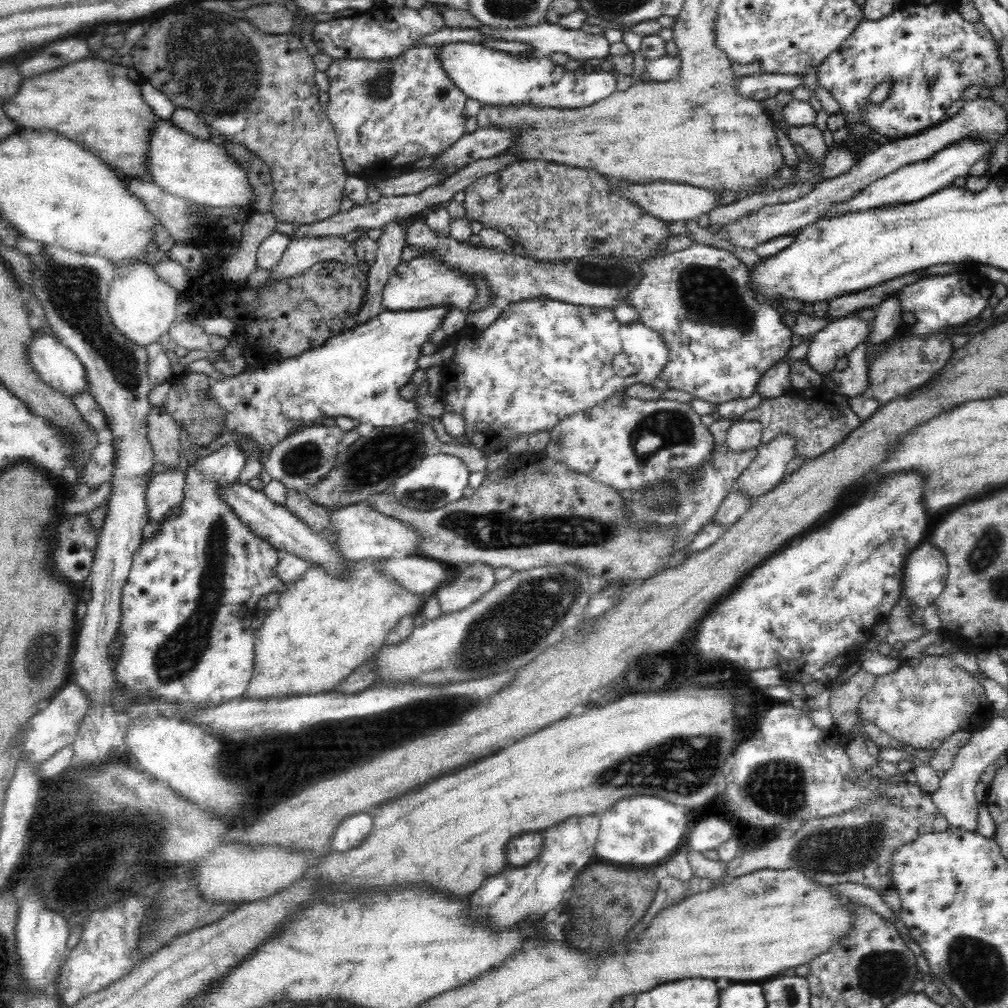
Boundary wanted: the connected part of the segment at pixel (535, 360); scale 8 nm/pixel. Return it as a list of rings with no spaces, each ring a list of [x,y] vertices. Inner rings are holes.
[[[538,297],[529,301],[521,301],[509,303],[500,316],[482,331],[473,329],[470,326],[460,332],[458,336],[453,336],[452,340],[447,340],[448,345],[454,346],[454,354],[448,362],[442,362],[441,375],[442,384],[440,394],[438,395],[443,404],[443,416],[445,413],[459,414],[464,420],[464,446],[482,450],[486,455],[491,453],[499,453],[505,449],[507,444],[512,443],[515,439],[536,432],[551,432],[553,427],[569,415],[576,414],[576,411],[585,411],[597,404],[604,403],[606,399],[612,396],[628,397],[626,388],[634,384],[642,384],[644,386],[653,386],[660,379],[661,372],[668,362],[668,347],[665,346],[664,339],[657,334],[656,331],[648,329],[645,325],[641,325],[637,320],[630,324],[621,324],[615,316],[615,312],[603,307],[575,306],[574,303],[559,302],[551,298]]]

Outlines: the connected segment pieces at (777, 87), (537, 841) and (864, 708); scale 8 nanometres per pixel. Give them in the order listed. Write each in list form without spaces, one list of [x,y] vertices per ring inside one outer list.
[[[756,73],[737,78],[740,94],[752,100],[765,101],[774,98],[779,92],[793,92],[802,85],[803,77],[796,74]]]
[[[535,831],[512,837],[507,842],[505,850],[508,866],[527,866],[535,861],[543,850],[543,835],[540,831]]]
[[[920,655],[906,660],[896,672],[878,675],[874,686],[862,697],[858,712],[890,738],[913,749],[937,750],[958,731],[970,732],[993,716],[984,687],[971,672],[944,655]]]

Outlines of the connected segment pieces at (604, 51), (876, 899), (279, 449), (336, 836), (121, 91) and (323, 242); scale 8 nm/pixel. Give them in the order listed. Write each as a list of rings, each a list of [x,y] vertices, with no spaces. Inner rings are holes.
[[[546,22],[537,24],[536,26],[513,28],[510,30],[492,28],[490,26],[483,25],[478,28],[478,31],[482,34],[487,34],[487,36],[492,36],[493,34],[493,36],[499,38],[500,40],[525,42],[526,44],[533,46],[536,52],[542,53],[547,58],[550,58],[550,54],[554,54],[554,52],[568,54],[570,59],[583,60],[585,63],[598,62],[610,57],[609,48],[611,43],[604,35],[588,34],[582,29],[568,29],[560,26],[559,24]]]
[[[843,882],[842,884],[832,885],[831,889],[847,896],[853,902],[860,902],[861,905],[868,906],[868,909],[872,910],[874,914],[880,914],[880,918],[891,922],[895,927],[899,919],[901,920],[901,913],[892,910],[882,900],[881,896],[871,888],[868,888],[868,886],[854,882]]]
[[[334,423],[324,425],[312,424],[292,432],[281,444],[272,450],[265,462],[265,468],[274,480],[283,482],[288,490],[306,491],[306,487],[316,484],[320,477],[328,472],[342,449],[345,432]]]
[[[360,812],[349,815],[340,822],[331,838],[333,852],[346,853],[360,846],[368,834],[372,832],[373,813]]]
[[[88,58],[32,80],[26,78],[20,92],[14,96],[6,99],[2,106],[19,126],[56,131],[79,143],[92,128],[94,145],[91,151],[98,158],[116,172],[120,170],[125,179],[150,179],[149,170],[145,168],[145,150],[149,146],[150,131],[157,116],[144,101],[140,84],[128,77],[128,67],[112,65],[102,58]]]
[[[341,236],[326,238],[304,237],[303,239],[294,239],[293,241],[289,241],[279,263],[268,272],[268,278],[266,282],[264,282],[264,285],[266,285],[268,281],[274,282],[276,279],[290,278],[297,274],[302,274],[316,263],[331,260],[337,260],[338,262],[347,263],[348,265],[356,265],[360,262],[355,253],[355,248]]]

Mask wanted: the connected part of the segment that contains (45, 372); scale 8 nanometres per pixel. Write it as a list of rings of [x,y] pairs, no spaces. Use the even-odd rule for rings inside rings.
[[[36,331],[32,342],[26,348],[29,365],[36,375],[54,390],[70,398],[89,390],[84,367],[80,359],[54,336]]]

